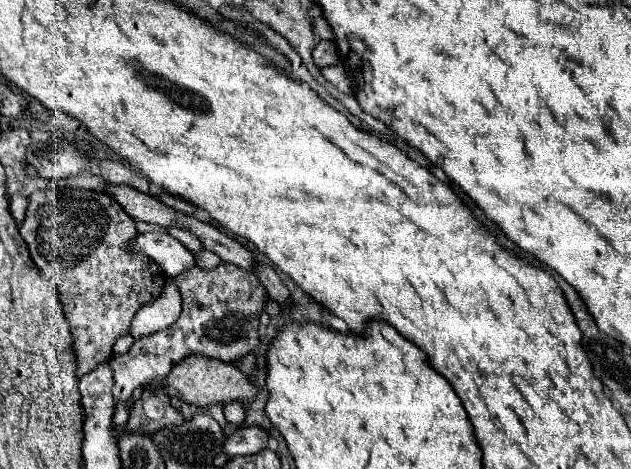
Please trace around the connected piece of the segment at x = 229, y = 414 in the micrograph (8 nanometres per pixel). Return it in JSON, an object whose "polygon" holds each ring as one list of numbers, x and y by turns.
{"polygon":[[227,402,225,404,225,418,235,424,235,426,241,426,241,422,245,420,245,408,243,408,243,402]]}

